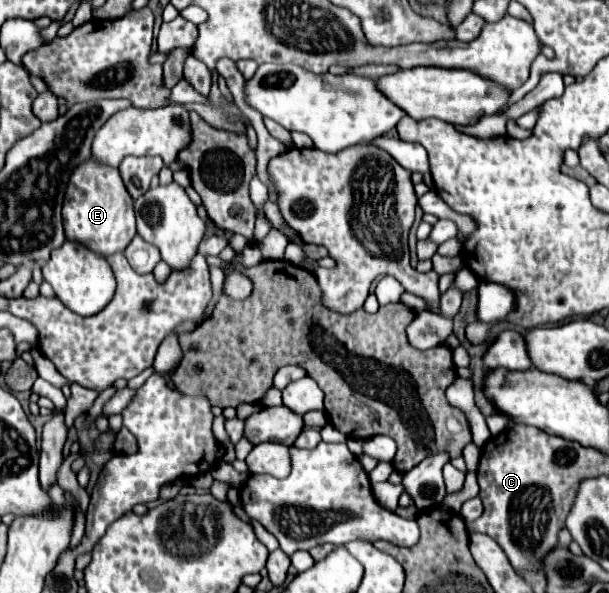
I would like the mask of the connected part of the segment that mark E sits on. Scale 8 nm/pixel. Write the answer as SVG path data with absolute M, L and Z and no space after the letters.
M88 160L82 168L74 170L74 176L66 188L62 216L66 238L98 252L100 256L124 252L136 236L134 200L126 192L122 178L118 176L118 168L106 168L102 164L94 164L94 160Z

